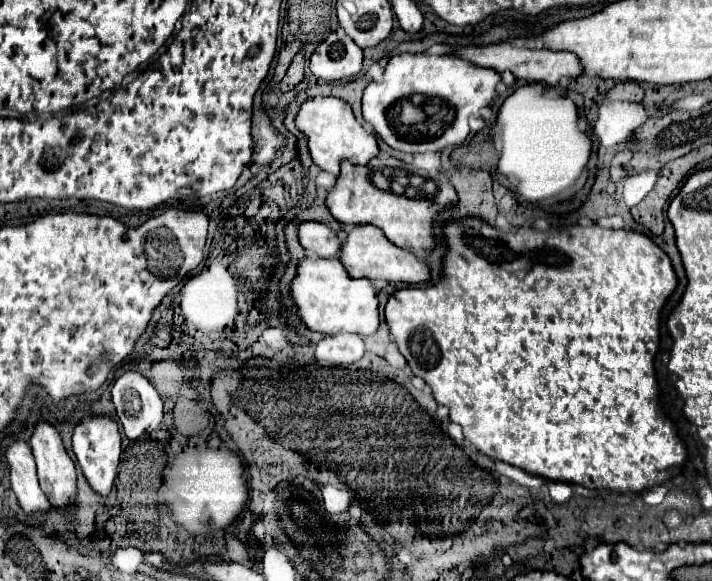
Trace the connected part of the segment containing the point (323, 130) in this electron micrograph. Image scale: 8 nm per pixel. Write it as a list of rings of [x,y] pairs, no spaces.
[[[316,97],[306,101],[296,117],[296,125],[308,137],[308,149],[312,161],[328,173],[338,175],[342,161],[350,161],[352,165],[368,165],[368,161],[378,157],[380,153],[376,137],[356,121],[352,107],[342,99]]]

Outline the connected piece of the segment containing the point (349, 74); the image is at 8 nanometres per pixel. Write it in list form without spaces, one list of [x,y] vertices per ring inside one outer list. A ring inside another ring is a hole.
[[[342,31],[328,35],[310,57],[312,73],[322,81],[342,81],[352,79],[362,71],[364,51]]]

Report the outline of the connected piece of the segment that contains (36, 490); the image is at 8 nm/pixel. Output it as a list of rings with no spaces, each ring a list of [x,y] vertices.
[[[24,441],[12,443],[6,451],[6,459],[10,465],[12,491],[16,493],[18,503],[24,509],[24,513],[28,517],[38,515],[38,513],[48,513],[50,503],[38,485],[34,455],[32,455],[30,445]]]

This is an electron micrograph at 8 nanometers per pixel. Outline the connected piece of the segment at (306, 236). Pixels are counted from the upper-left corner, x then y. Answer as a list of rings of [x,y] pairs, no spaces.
[[[306,221],[298,225],[298,233],[300,233],[300,243],[308,251],[308,255],[322,257],[322,259],[340,257],[342,241],[336,237],[336,233],[328,225]]]

